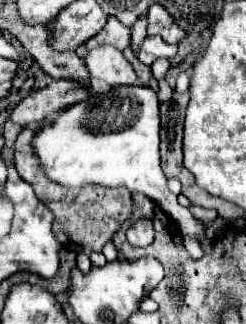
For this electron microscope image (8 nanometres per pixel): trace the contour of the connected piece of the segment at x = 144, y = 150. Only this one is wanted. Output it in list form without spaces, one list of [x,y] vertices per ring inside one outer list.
[[[126,85],[106,95],[92,95],[88,101],[70,105],[58,117],[42,127],[32,139],[32,153],[40,161],[42,173],[66,189],[82,189],[86,185],[128,187],[150,197],[184,235],[200,237],[206,233],[214,239],[224,231],[226,223],[216,219],[210,227],[196,221],[190,211],[178,205],[176,195],[166,187],[166,175],[160,169],[160,111],[158,95],[150,87]]]

